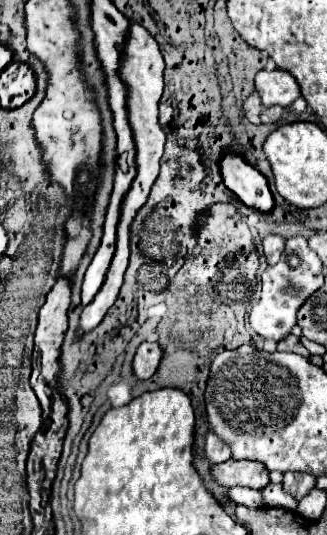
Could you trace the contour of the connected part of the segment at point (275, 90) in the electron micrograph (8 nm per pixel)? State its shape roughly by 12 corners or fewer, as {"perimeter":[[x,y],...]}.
{"perimeter":[[261,70],[255,88],[263,106],[291,106],[299,84],[285,70]]}

